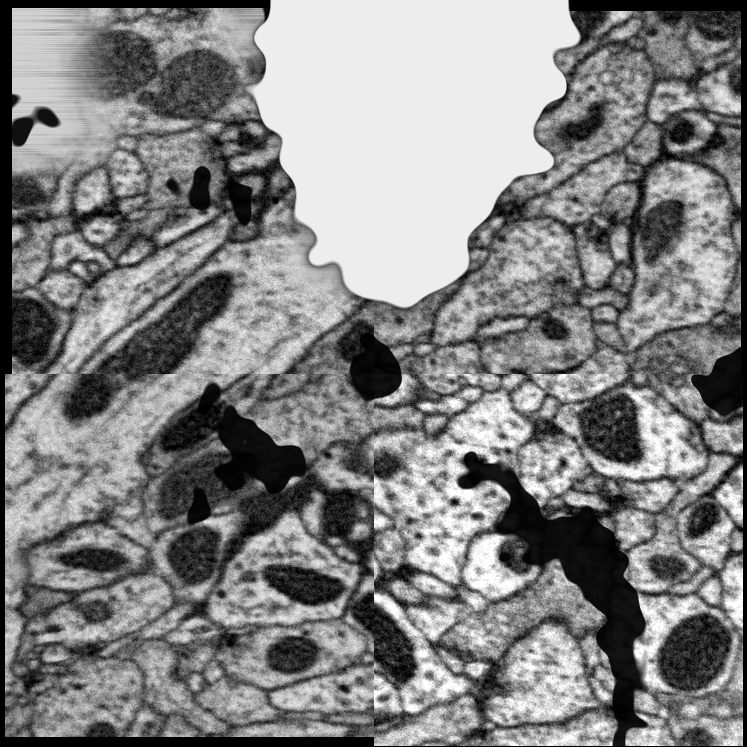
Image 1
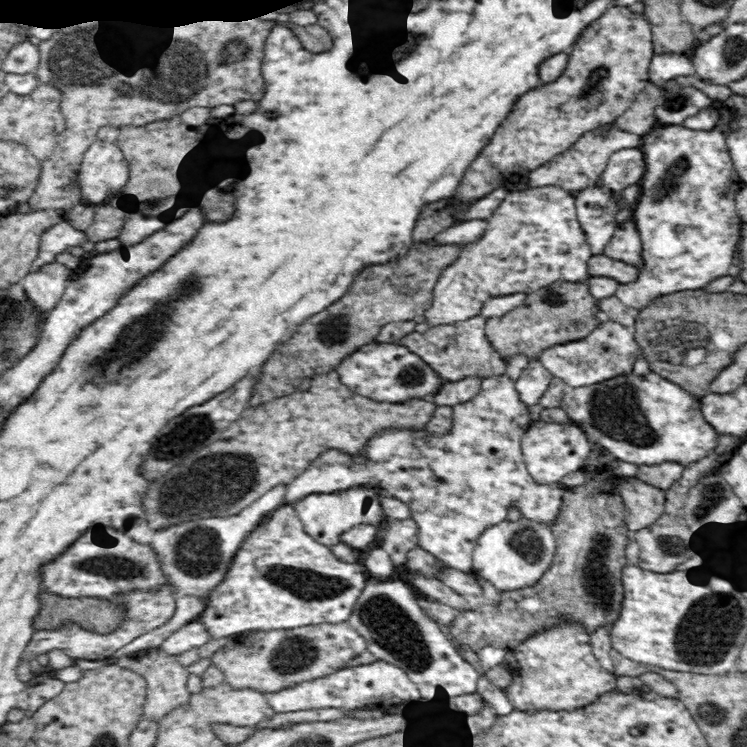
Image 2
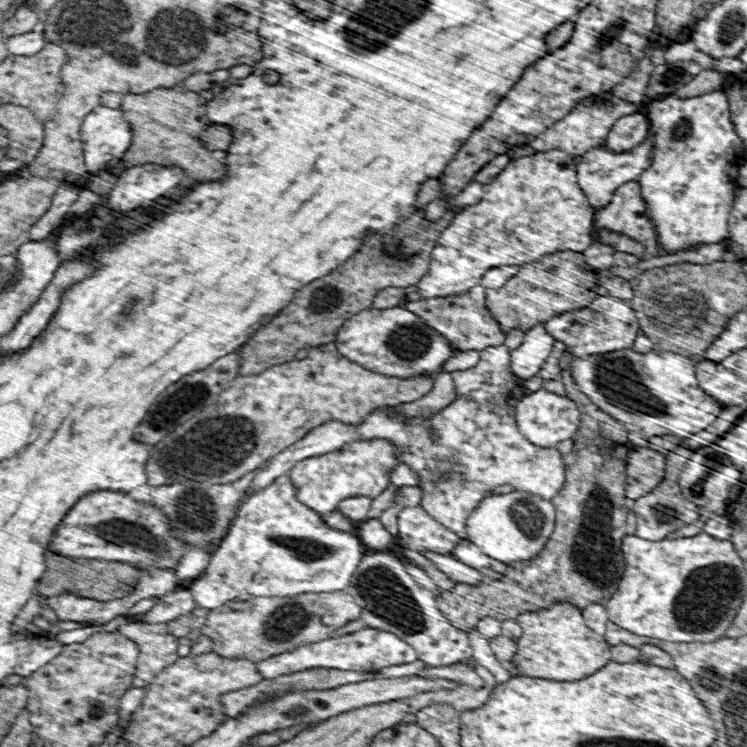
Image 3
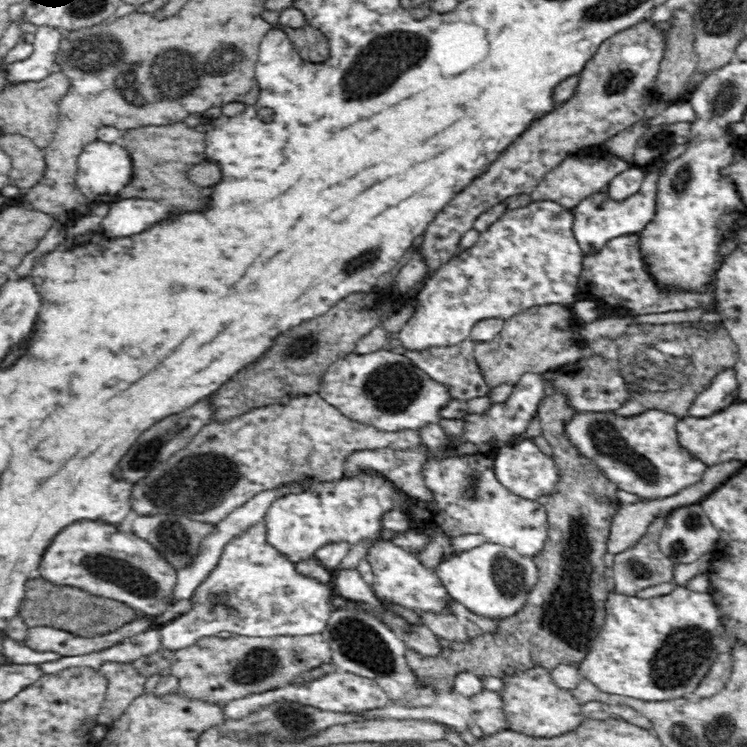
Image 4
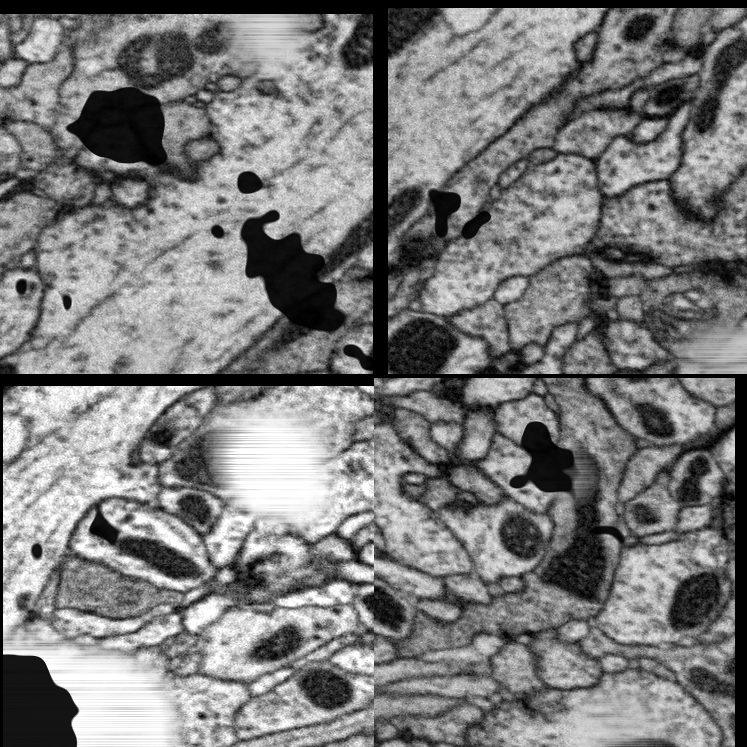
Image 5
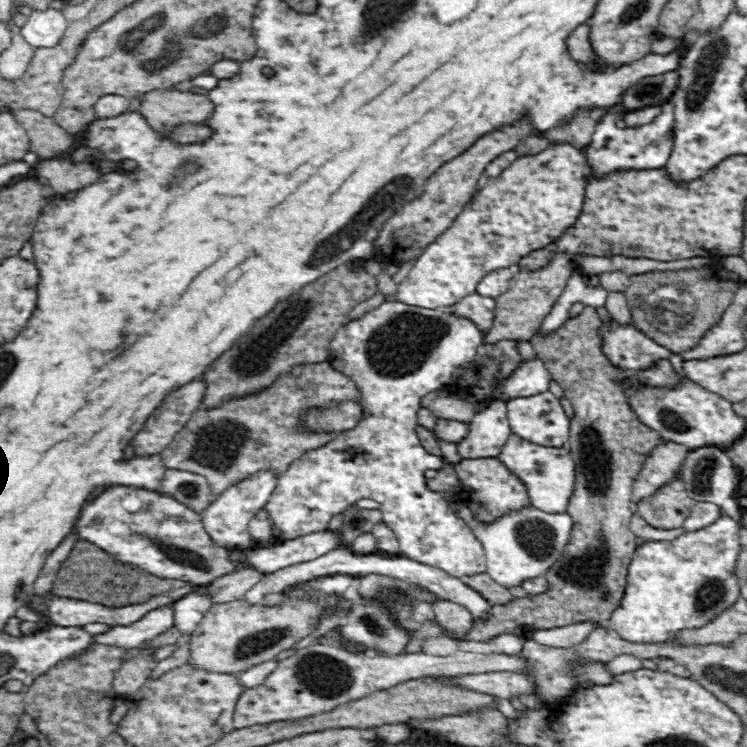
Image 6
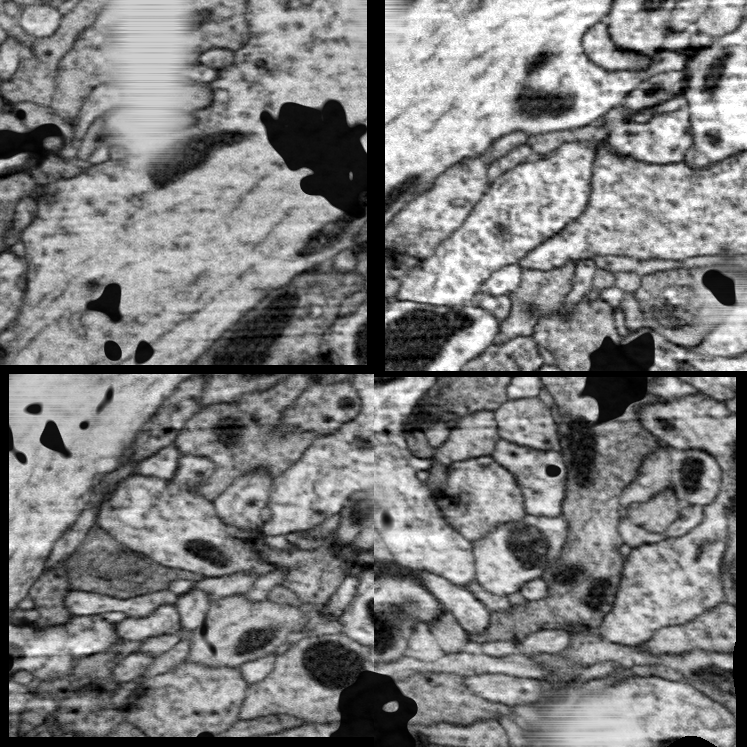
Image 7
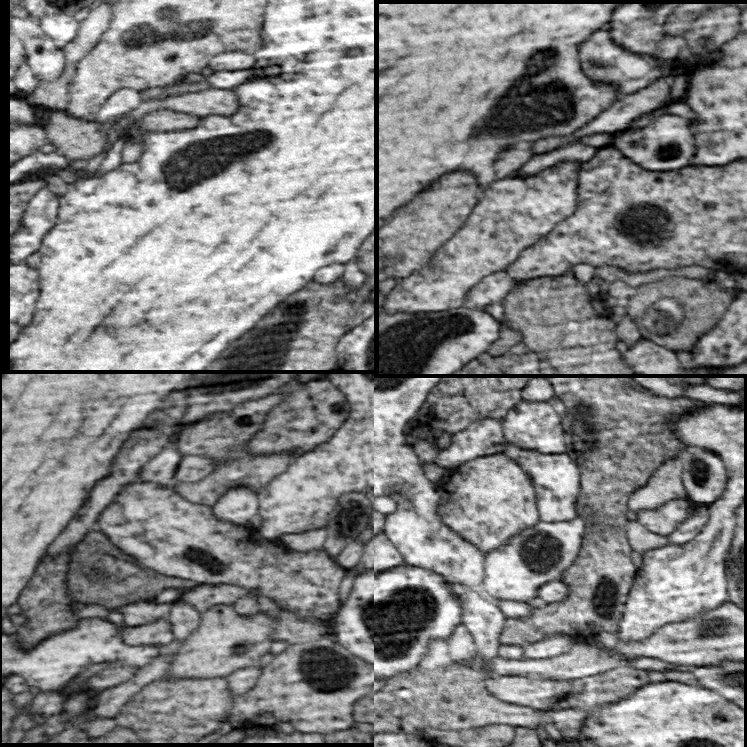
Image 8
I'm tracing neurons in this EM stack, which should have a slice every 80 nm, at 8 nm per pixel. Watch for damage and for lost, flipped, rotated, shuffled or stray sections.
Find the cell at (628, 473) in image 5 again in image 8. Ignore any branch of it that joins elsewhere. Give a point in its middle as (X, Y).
(666, 484)

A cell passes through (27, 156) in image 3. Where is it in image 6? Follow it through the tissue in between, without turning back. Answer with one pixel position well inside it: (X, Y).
(47, 139)

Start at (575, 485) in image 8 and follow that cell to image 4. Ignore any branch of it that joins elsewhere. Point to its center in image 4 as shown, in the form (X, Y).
(505, 519)

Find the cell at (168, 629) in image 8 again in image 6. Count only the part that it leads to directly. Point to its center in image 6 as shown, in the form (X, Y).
(161, 619)

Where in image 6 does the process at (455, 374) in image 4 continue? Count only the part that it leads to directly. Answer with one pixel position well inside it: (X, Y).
(480, 309)

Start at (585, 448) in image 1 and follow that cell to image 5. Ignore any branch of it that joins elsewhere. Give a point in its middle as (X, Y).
(658, 409)

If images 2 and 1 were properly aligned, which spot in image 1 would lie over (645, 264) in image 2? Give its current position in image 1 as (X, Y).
(643, 296)

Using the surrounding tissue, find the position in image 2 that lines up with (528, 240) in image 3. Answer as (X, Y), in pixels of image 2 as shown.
(529, 272)

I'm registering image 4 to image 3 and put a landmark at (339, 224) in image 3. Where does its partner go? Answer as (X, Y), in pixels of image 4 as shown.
(330, 267)

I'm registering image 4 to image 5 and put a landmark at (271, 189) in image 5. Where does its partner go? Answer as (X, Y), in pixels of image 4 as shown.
(265, 215)

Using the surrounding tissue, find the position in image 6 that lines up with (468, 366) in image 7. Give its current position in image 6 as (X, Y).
(457, 369)

